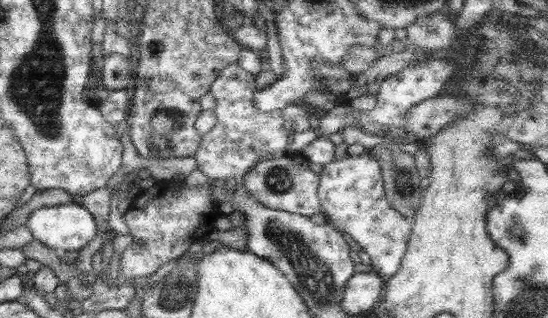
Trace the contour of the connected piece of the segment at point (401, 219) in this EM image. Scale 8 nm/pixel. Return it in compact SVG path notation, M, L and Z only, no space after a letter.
M370 152L333 159L319 173L317 194L324 214L338 232L350 235L372 260L372 271L384 279L398 272L404 258L412 221L398 213L385 196L381 167Z

